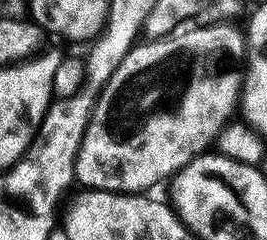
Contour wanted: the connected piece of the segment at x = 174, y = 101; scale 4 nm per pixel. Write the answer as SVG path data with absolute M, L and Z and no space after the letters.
M197 24L192 28L182 29L180 32L174 32L164 38L155 38L152 40L142 41L134 45L132 50L123 56L119 68L111 76L111 80L101 89L101 95L97 97L97 103L93 109L91 120L85 129L85 135L81 141L81 147L75 160L73 177L82 187L91 190L110 190L116 194L136 194L138 192L152 191L152 186L156 182L172 179L178 170L182 170L186 164L193 158L199 157L206 153L214 145L218 131L225 126L225 123L234 117L235 111L239 106L241 96L241 83L243 74L240 69L224 70L221 62L240 63L245 56L245 39L246 35L236 30L233 24Z

